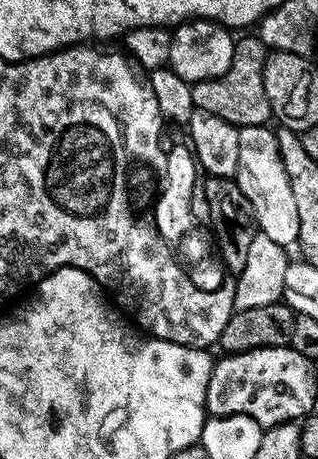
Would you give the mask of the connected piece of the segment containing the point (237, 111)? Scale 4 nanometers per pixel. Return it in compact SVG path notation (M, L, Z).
M256 36L238 37L233 44L231 68L223 72L223 76L212 78L206 82L192 83L194 107L203 112L211 112L211 116L219 116L235 127L263 126L270 121L269 101L263 88L263 68L267 47Z

